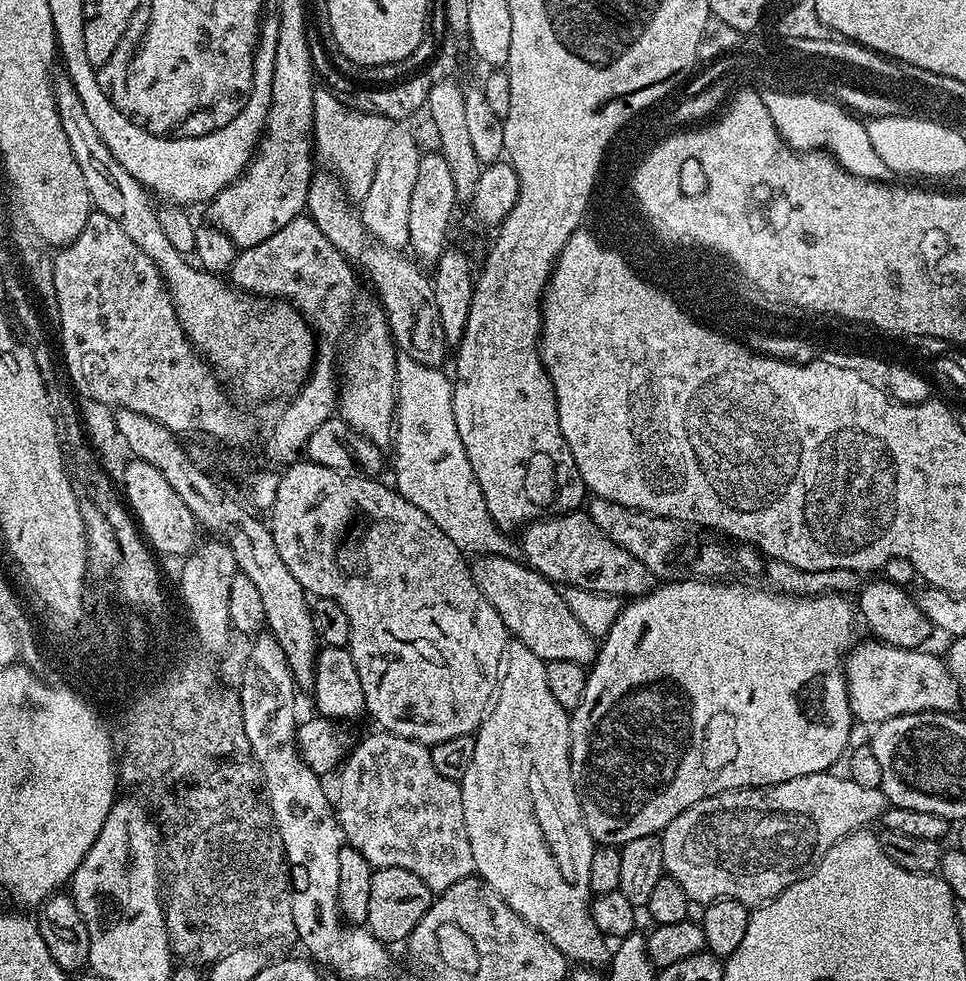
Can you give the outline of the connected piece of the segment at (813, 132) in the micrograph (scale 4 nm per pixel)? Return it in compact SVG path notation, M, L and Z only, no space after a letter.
M767 91L762 102L768 100L766 110L770 114L770 122L778 130L778 134L797 152L814 152L823 150L837 160L850 174L863 180L879 180L888 182L894 173L886 162L882 162L882 154L877 141L868 133L863 119L857 118L848 108L836 112L833 104L820 104L820 100L804 100L804 96L776 96L776 92Z

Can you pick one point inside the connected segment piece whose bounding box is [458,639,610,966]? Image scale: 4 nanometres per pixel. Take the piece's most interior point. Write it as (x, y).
(530, 842)

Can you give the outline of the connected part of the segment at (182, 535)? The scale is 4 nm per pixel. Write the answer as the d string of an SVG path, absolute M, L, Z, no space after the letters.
M132 458L124 465L122 479L124 479L123 499L147 543L157 553L172 554L177 558L189 555L198 543L196 537L198 525L194 514L190 514L189 508L183 504L182 498L174 494L170 482L162 478L162 470L150 466L150 462Z

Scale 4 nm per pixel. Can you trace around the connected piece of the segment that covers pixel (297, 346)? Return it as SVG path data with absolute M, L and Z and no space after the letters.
M66 74L53 75L52 93L54 94L54 104L58 110L58 118L62 122L62 130L66 134L66 142L70 142L70 150L74 150L74 158L82 170L82 179L86 181L86 190L90 190L93 209L106 214L106 218L114 218L114 222L118 222L118 226L122 226L122 231L130 237L130 242L134 242L134 246L138 246L148 255L150 262L154 262L165 286L168 287L172 305L178 314L178 322L192 347L212 365L221 381L227 382L229 385L232 383L242 395L249 396L254 400L253 402L280 398L283 397L280 396L283 392L295 393L311 373L316 358L318 341L308 321L287 300L265 298L254 296L250 292L242 292L217 273L206 272L192 262L187 264L186 256L174 249L173 244L166 238L161 223L158 222L157 205L152 205L153 193L149 192L147 188L143 188L138 182L138 178L133 178L118 163L118 158L114 158L114 154L110 154L110 146L106 146L106 142L102 142L102 134L98 134L94 122L90 122L90 114L86 114L86 106L82 106L82 94L78 94L72 79Z

